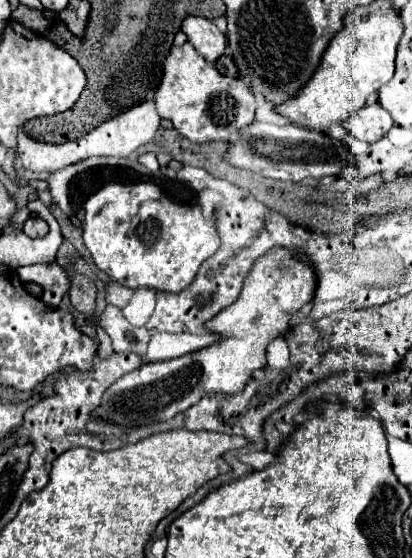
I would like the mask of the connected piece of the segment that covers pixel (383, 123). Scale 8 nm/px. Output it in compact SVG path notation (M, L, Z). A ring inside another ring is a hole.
M371 104L367 108L353 112L347 118L345 128L357 140L377 142L393 128L393 118L389 116L389 112L381 104Z

